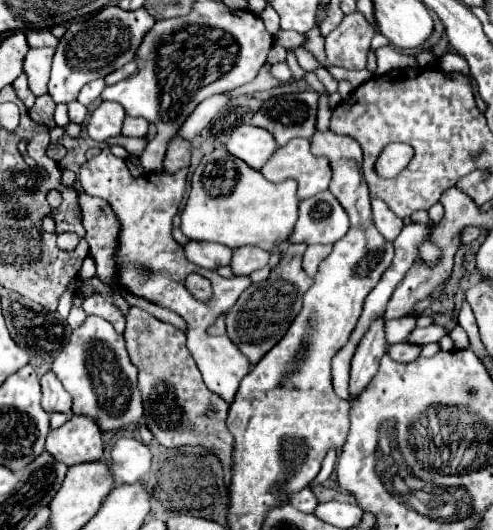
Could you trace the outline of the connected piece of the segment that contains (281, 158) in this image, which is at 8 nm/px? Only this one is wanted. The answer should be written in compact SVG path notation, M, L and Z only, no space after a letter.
M291 139L287 145L277 147L271 159L261 167L261 173L271 183L295 179L299 185L299 199L327 191L331 181L331 167L327 159L315 157L307 139Z

